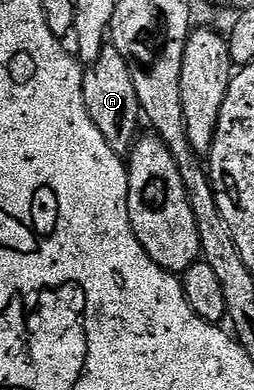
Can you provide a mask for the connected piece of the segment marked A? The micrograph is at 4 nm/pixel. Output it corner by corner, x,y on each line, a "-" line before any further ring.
107,44
102,55
94,63
85,67
82,83
84,84
84,104
88,108
88,116
104,132
104,140
112,148
112,152
126,156
134,149
139,137
138,125
143,125
142,105
136,96
134,83
135,71
130,63
120,56
120,52
112,44

